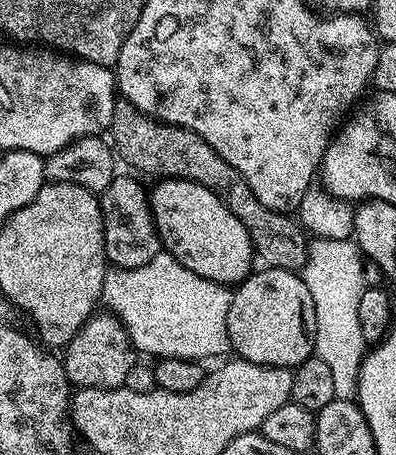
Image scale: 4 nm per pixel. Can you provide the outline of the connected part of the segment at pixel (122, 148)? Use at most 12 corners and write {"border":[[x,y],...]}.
{"border":[[114,106],[117,156],[150,179],[208,187],[263,266],[298,271],[308,237],[264,207],[191,129]]}

